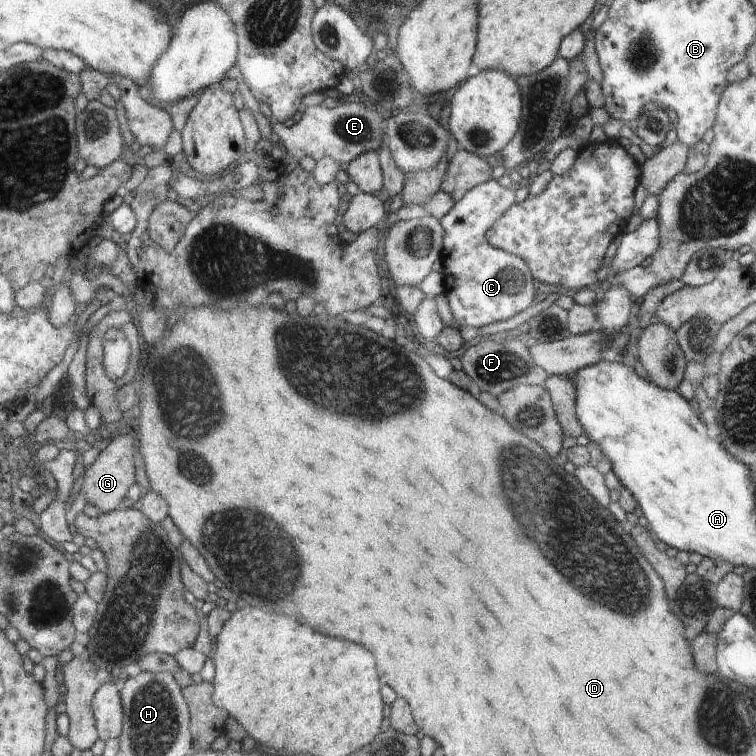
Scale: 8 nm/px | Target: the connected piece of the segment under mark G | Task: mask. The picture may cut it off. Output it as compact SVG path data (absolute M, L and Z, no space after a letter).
M130 434L122 435L114 439L102 450L95 463L88 467L82 480L76 489L82 488L86 493L87 500L98 506L104 513L119 511L123 508L123 502L128 498L128 490L136 481L136 437Z

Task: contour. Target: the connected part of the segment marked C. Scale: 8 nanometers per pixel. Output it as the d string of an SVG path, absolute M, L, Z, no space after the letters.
M490 180L485 184L472 188L441 220L444 230L443 252L441 261L444 265L444 293L449 301L454 323L458 328L470 325L482 328L492 325L492 322L500 323L511 319L514 314L526 310L534 302L534 282L532 282L531 270L522 257L514 253L496 247L488 240L488 232L496 228L496 224L502 220L515 204L515 190L500 186L496 180Z

